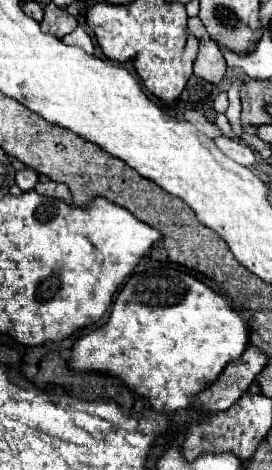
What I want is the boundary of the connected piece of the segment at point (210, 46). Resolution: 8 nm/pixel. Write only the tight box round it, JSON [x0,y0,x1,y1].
[188,16,226,82]

